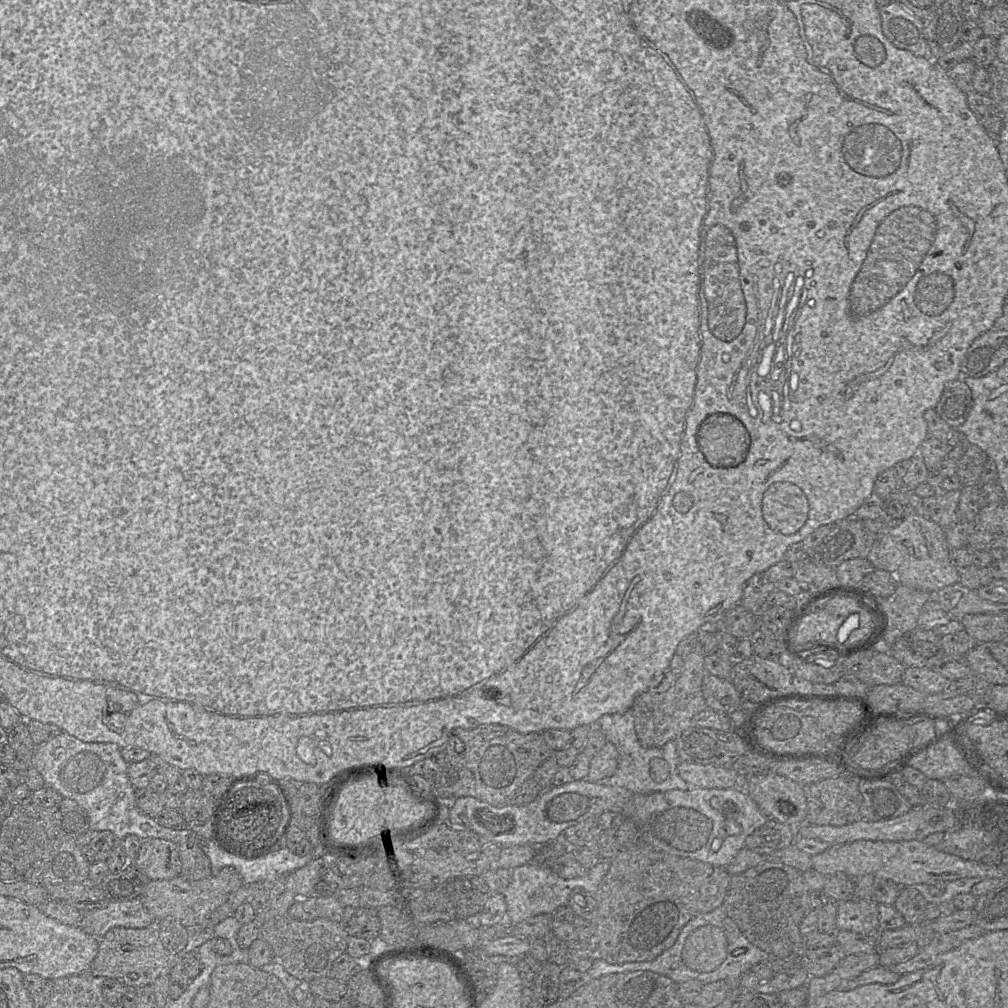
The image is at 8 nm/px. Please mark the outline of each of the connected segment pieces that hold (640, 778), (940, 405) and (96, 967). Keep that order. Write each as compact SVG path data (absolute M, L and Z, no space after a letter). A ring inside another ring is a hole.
M631 711L605 714L596 723L600 725L607 742L611 742L618 751L616 771L597 783L605 786L622 787L635 794L665 792L673 789L688 790L691 787L678 774L677 767L680 759L675 740L670 740L660 747L643 747L638 741Z
M959 378L948 381L945 384L934 410L954 430L965 423L972 406L973 397L971 390L964 379Z
M155 923L146 928L111 928L99 939L98 953L88 972L97 977L117 979L127 988L137 988L152 985L158 977L169 974L172 964L173 956L163 946Z

